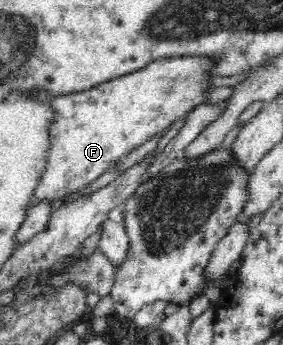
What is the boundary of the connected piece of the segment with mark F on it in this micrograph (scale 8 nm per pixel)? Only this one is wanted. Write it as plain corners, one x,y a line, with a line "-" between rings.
174,57
159,59
136,72
120,75
98,83
88,90
76,91
72,94
53,97
49,102
52,109
52,120
47,120
47,142
45,163
37,178
36,186
29,196
27,206
34,208
42,202
53,203
66,194
84,189
99,178
106,170
110,170
122,156
127,156
139,148
154,134
165,134
176,122
185,120
187,114
198,104
208,98
210,76
207,70
214,64
211,60
197,57

